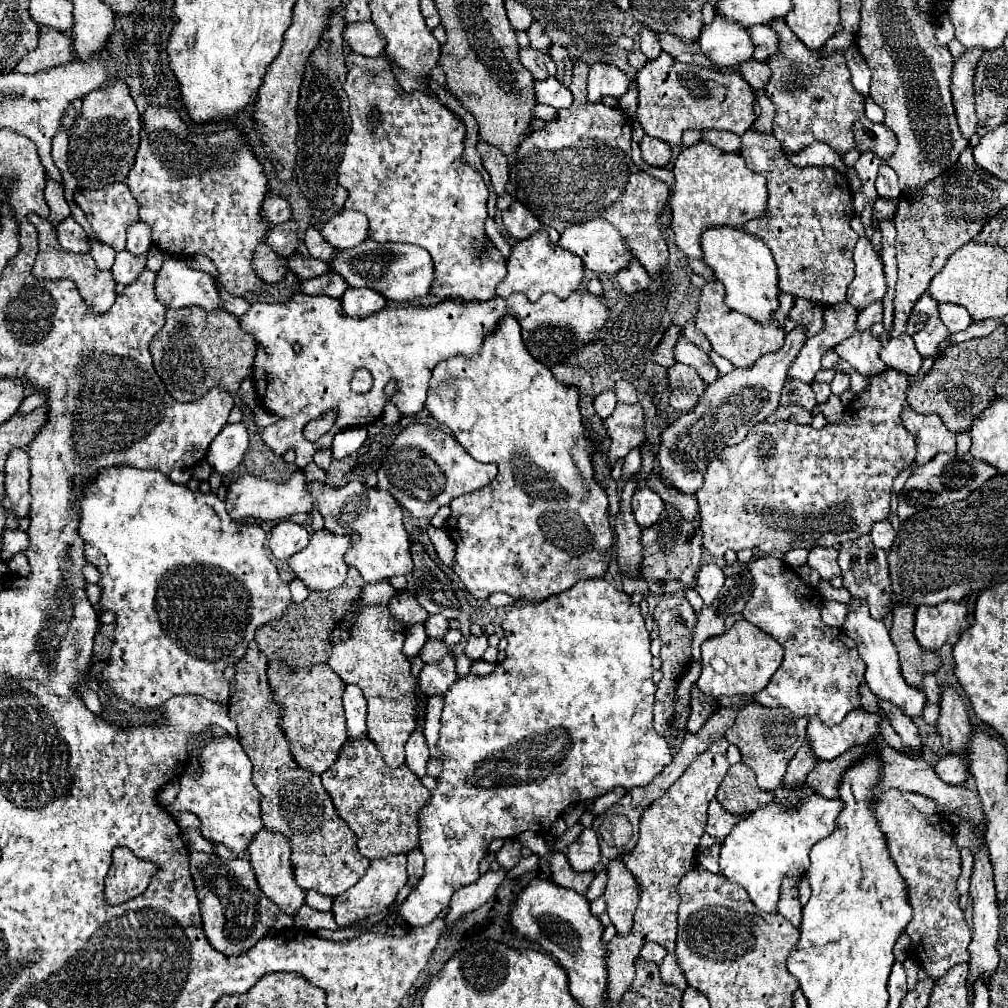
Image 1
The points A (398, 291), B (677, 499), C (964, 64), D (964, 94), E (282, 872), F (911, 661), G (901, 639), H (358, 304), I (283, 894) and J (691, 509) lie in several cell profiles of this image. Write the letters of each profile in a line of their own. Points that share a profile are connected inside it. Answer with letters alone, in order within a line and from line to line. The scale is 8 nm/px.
A
B J
C D
E I
F G
H

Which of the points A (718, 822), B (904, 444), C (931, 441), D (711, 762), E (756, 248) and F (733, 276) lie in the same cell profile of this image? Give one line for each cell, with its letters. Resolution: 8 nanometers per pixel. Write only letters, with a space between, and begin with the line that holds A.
A
B
C
D
E F

